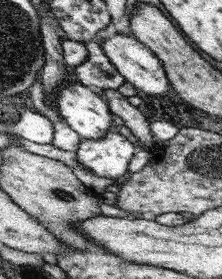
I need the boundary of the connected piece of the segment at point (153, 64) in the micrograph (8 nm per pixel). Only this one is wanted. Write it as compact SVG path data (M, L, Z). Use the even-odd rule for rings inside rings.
M117 33L100 42L120 76L148 96L163 97L169 93L169 79L161 58L134 36Z

